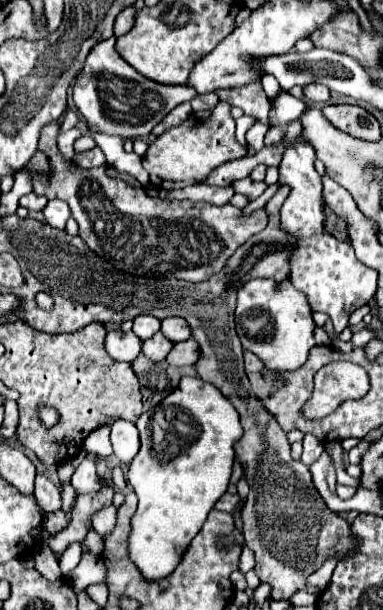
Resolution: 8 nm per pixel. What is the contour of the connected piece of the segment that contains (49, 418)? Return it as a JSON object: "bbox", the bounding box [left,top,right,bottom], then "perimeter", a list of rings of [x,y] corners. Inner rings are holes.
{"bbox":[38,405,60,427],"perimeter":[[[44,405],[44,407],[38,407],[38,419],[42,421],[42,425],[46,425],[46,427],[54,427],[54,425],[58,423],[60,415],[58,415],[56,409]]]}

